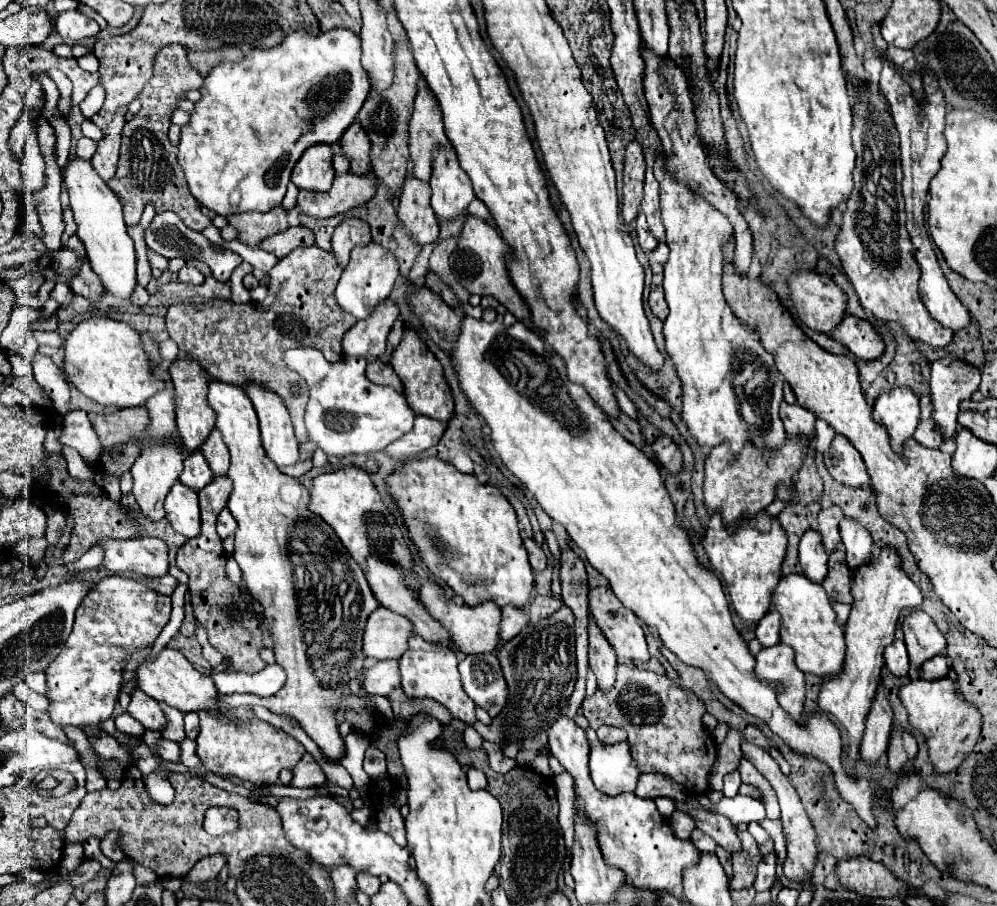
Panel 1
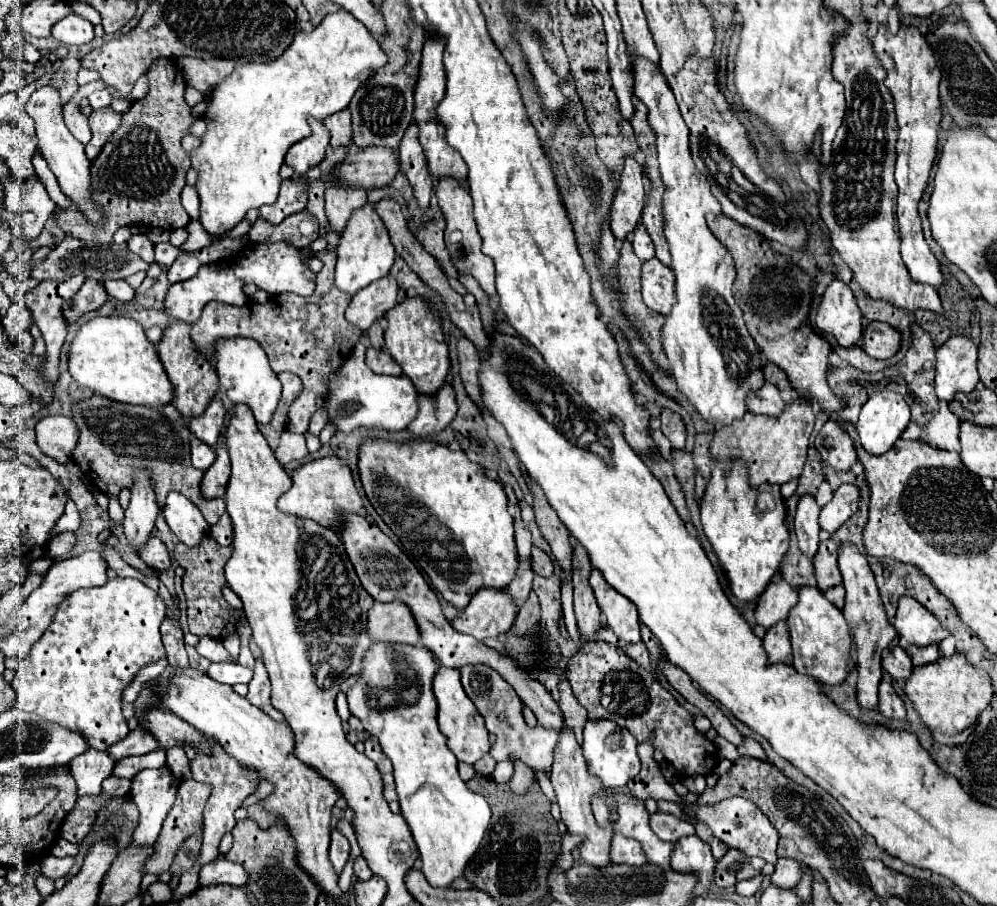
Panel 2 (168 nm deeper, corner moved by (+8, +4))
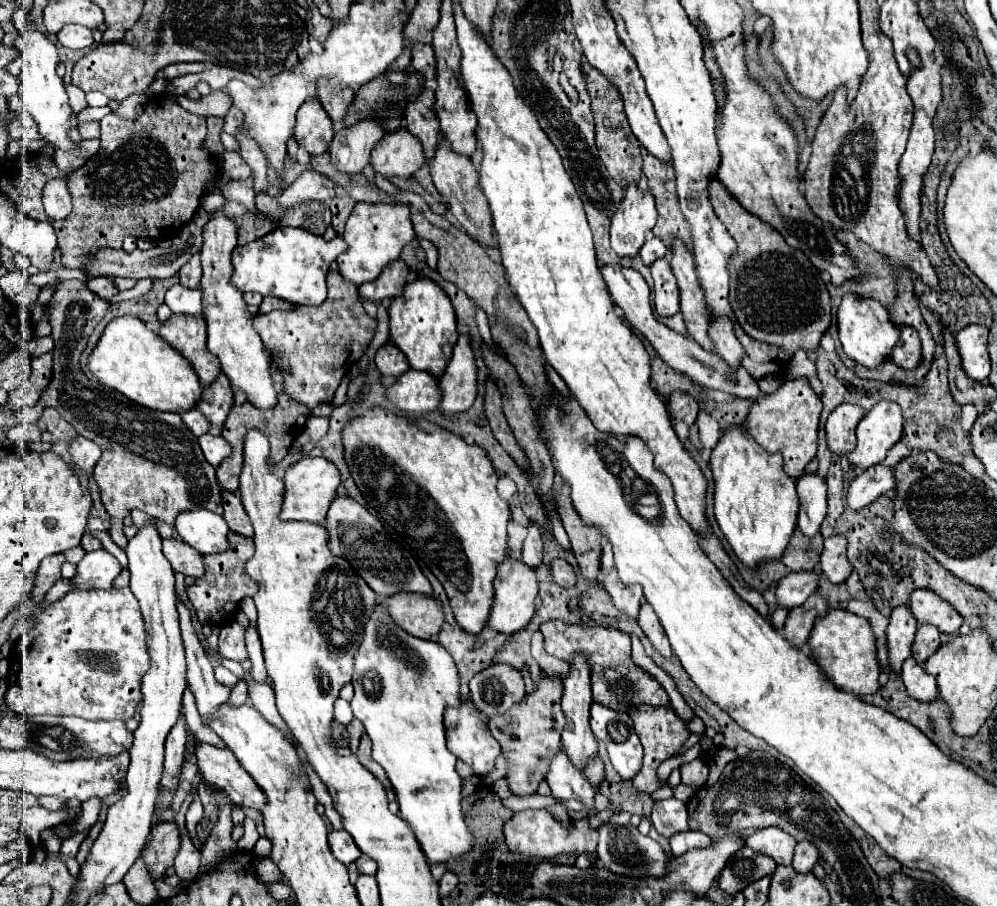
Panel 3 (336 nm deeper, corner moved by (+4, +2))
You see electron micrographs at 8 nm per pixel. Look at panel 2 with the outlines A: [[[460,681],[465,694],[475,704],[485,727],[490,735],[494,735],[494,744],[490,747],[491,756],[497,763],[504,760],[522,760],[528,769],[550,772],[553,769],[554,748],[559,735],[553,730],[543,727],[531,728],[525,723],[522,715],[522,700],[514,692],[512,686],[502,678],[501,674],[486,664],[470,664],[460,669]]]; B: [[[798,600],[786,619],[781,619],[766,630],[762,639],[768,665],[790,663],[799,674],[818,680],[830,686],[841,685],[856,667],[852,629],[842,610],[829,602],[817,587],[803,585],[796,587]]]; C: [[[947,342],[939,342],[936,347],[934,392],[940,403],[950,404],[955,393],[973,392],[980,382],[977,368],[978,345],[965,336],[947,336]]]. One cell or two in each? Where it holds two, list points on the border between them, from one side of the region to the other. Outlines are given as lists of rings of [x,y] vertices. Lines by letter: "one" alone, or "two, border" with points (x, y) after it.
A: one
B: two, border (784, 619), (791, 646), (790, 662)
C: one

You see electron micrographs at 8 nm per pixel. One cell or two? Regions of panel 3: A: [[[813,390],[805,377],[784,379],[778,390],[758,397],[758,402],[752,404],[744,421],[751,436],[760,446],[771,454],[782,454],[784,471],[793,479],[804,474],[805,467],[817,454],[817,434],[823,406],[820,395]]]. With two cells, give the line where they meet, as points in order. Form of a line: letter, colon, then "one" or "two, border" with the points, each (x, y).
A: one

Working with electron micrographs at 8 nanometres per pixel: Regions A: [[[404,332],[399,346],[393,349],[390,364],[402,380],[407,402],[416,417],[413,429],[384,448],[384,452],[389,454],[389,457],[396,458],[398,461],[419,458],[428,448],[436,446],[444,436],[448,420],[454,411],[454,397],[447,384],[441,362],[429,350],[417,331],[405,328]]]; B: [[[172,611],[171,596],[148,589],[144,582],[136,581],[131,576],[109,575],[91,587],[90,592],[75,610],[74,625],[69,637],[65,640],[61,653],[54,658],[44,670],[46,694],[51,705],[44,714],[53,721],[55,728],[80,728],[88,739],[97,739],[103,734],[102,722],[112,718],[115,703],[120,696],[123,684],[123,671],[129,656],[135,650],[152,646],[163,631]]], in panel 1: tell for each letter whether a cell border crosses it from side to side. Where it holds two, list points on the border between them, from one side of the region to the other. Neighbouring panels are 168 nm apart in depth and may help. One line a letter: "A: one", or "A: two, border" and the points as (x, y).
A: two, border (416, 415), (424, 414), (434, 419), (447, 421)
B: one

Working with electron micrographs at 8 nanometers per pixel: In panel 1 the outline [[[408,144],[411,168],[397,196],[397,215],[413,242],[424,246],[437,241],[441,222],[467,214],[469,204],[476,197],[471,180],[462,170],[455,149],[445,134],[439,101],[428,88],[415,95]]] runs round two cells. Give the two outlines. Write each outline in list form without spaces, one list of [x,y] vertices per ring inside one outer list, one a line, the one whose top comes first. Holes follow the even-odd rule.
[[[426,88],[417,91],[413,113],[409,121],[409,152],[411,171],[416,178],[430,184],[431,207],[440,222],[451,221],[457,216],[467,214],[474,194],[468,174],[462,170],[458,156],[444,131],[442,111],[433,92]]]
[[[407,171],[400,195],[397,196],[397,215],[400,223],[419,245],[435,243],[439,236],[440,220],[431,207],[430,184]]]

